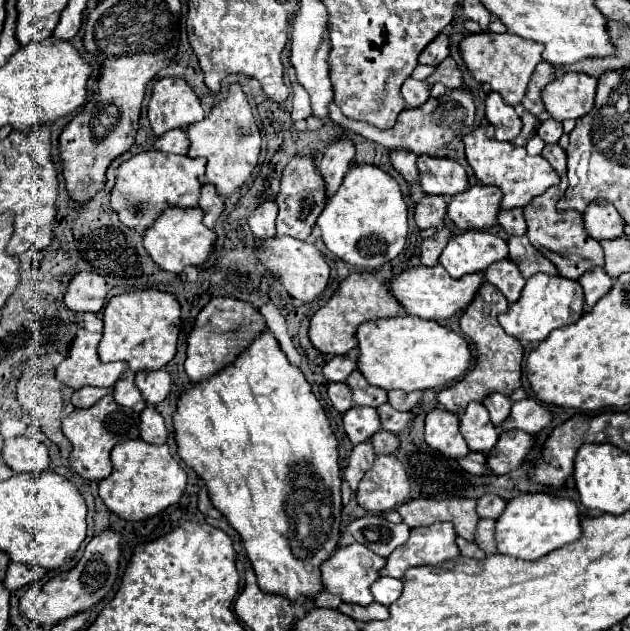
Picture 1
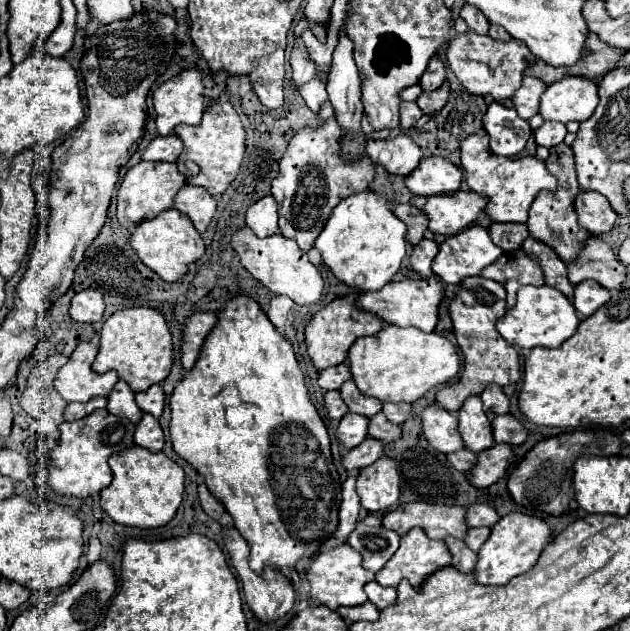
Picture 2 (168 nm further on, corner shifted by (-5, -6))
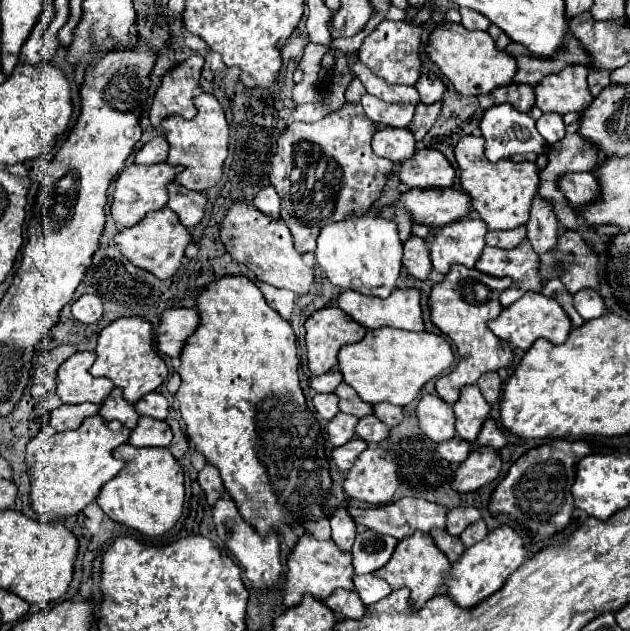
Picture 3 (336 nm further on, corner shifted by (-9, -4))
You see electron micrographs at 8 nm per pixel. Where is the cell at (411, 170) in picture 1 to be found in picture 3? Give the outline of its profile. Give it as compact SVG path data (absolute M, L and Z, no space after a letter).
M383 127L373 135L373 153L387 157L393 163L401 163L415 155L415 137L409 129Z

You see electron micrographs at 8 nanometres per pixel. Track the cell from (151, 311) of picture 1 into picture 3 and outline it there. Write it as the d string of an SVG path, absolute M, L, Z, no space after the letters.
M119 317L99 333L97 361L91 367L91 375L109 377L115 387L123 389L123 397L139 401L143 395L155 391L169 375L169 369L157 353L153 339L153 325L143 317Z

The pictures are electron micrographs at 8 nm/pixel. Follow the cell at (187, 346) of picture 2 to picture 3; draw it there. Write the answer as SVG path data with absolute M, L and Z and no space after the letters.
M169 309L161 315L161 323L157 327L157 347L161 353L169 357L179 357L187 339L199 327L199 311L197 309Z

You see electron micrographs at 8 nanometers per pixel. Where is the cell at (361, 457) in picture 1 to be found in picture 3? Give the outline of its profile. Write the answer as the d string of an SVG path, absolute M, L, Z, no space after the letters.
M349 503L335 509L329 517L331 521L331 539L343 549L351 551L351 545L357 535L357 523L353 523L353 517L349 515Z

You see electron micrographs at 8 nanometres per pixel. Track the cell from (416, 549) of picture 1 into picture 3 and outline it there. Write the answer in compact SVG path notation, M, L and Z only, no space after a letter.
M419 531L419 533L405 537L403 541L399 541L389 563L383 569L375 571L375 575L385 579L393 589L409 587L411 603L415 607L423 607L423 603L427 603L431 597L435 597L439 593L439 589L445 585L445 575L449 573L449 569L451 569L451 563L445 557L445 553L441 553L441 549L435 545L433 537Z

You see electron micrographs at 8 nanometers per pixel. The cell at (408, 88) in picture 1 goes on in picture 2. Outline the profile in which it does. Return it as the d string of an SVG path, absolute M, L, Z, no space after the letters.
M401 103L399 105L399 129L411 129L423 117L417 103Z

